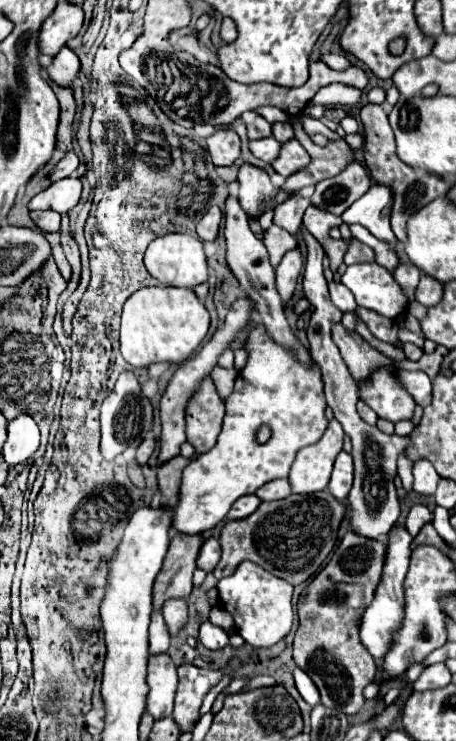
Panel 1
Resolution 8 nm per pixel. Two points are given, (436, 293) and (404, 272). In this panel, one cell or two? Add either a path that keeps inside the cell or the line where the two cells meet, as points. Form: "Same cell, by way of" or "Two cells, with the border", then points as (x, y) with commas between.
Two cells, with the border (414, 300), (415, 291), (418, 289), (420, 274), (422, 272)

